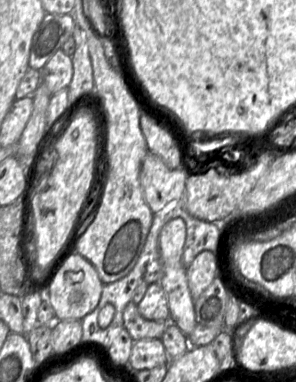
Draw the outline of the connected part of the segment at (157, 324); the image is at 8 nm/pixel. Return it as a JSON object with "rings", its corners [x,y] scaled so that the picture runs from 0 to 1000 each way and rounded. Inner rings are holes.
{"rings":[[[436,791],[416,814],[419,859],[443,885],[459,893],[473,887],[544,887],[568,846],[581,840],[510,840],[490,835],[470,817],[463,798]]]}

